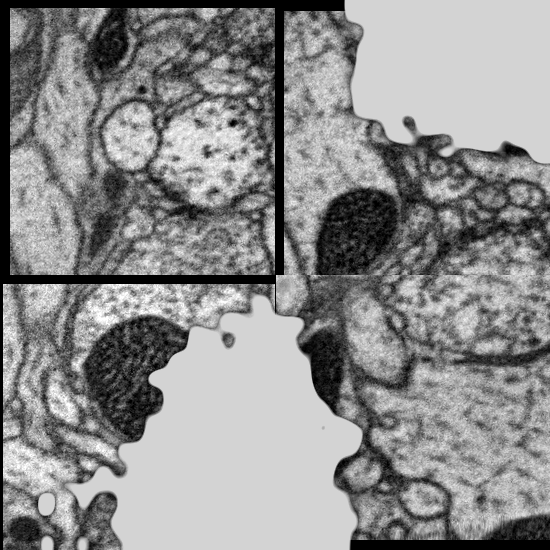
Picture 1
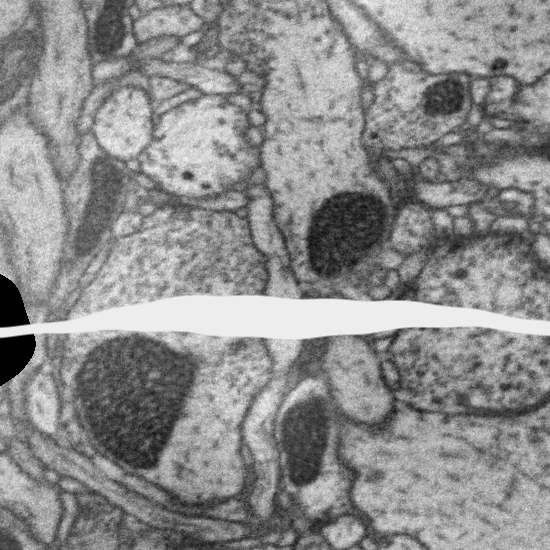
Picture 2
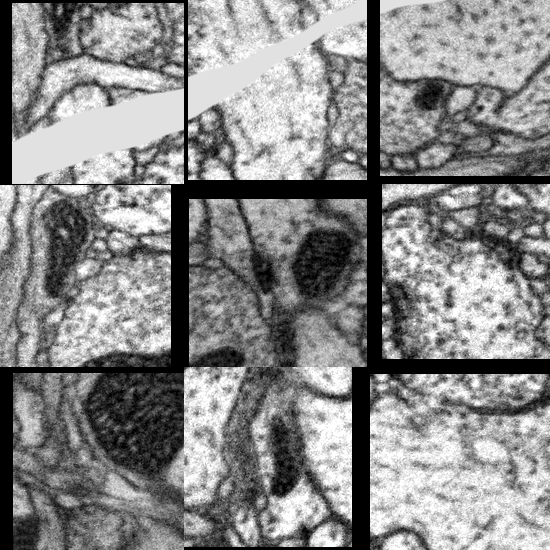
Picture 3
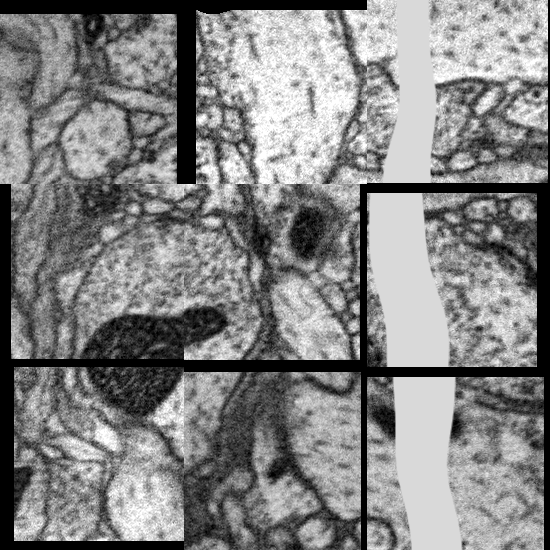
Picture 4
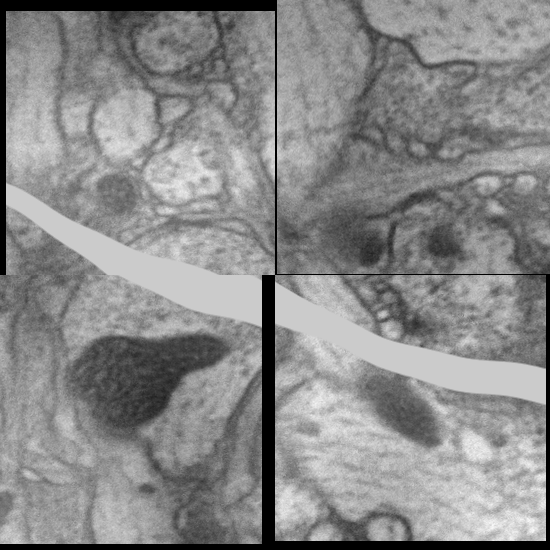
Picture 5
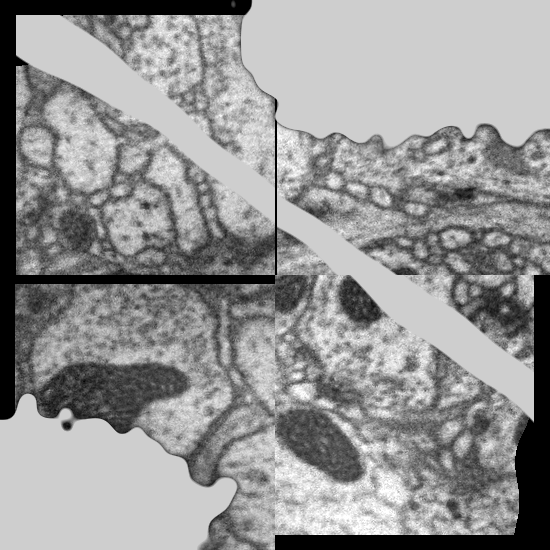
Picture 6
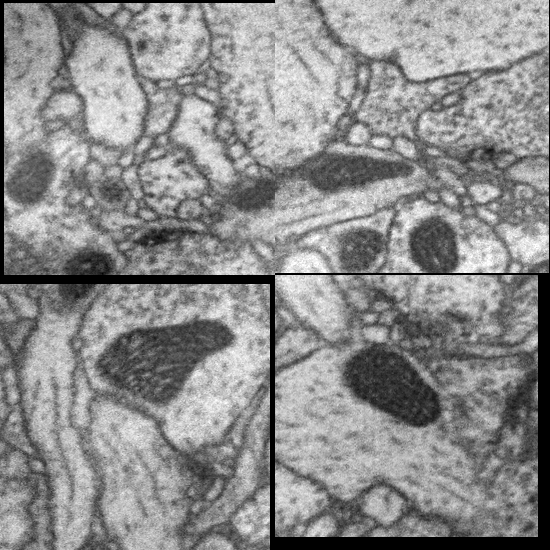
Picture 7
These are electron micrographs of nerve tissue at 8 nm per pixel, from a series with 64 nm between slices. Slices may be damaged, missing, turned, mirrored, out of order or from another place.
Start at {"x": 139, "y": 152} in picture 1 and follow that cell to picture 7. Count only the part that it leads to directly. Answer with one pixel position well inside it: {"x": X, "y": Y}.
{"x": 103, "y": 70}

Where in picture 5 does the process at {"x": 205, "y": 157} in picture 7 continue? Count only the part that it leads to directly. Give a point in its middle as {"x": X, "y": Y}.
{"x": 245, "y": 193}

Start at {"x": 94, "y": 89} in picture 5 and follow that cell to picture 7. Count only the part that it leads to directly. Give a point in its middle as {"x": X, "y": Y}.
{"x": 67, "y": 105}

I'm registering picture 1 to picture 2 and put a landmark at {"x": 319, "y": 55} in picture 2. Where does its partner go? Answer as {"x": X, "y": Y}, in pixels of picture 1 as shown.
{"x": 319, "y": 48}

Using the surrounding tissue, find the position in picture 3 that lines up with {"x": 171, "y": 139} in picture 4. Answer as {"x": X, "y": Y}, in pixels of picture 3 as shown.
{"x": 171, "y": 154}

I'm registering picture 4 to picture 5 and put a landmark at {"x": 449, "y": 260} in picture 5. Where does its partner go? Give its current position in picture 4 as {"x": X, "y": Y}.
{"x": 460, "y": 281}

